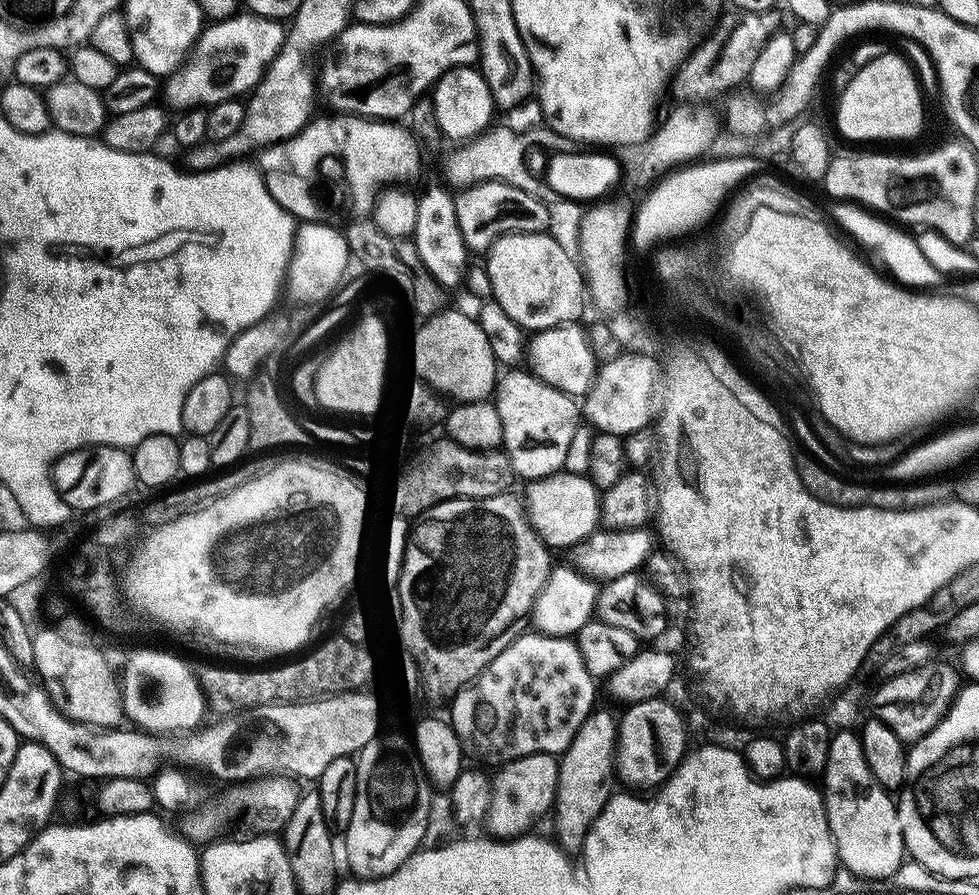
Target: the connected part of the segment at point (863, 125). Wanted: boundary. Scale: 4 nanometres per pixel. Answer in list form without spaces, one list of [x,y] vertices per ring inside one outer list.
[[[886,50],[870,66],[862,66],[854,78],[839,93],[840,105],[836,108],[836,124],[848,140],[908,140],[924,128],[924,100],[920,97],[920,84],[912,68],[892,50]]]

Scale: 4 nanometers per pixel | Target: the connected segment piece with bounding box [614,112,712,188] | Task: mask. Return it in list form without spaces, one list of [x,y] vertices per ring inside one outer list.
[[[682,112],[674,113],[656,130],[657,128],[646,139],[621,141],[615,147],[617,150],[614,150],[614,155],[621,165],[623,186],[628,188],[649,187],[659,179],[660,175],[701,157],[700,154],[707,150],[712,140],[710,131],[705,130],[698,122],[690,122]]]

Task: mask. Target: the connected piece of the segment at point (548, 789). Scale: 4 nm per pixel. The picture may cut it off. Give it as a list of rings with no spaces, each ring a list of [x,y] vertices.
[[[539,752],[503,765],[492,776],[492,824],[512,832],[519,838],[535,820],[553,811],[558,790],[560,761],[551,752]]]

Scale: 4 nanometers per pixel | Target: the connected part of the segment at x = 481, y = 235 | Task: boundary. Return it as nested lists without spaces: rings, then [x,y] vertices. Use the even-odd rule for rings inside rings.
[[[482,180],[469,185],[460,193],[456,192],[454,199],[462,238],[473,253],[483,253],[499,236],[508,236],[511,232],[549,231],[548,223],[552,220],[548,213],[549,205],[536,196],[526,194],[526,190],[518,190],[518,186],[510,186],[500,180]]]

